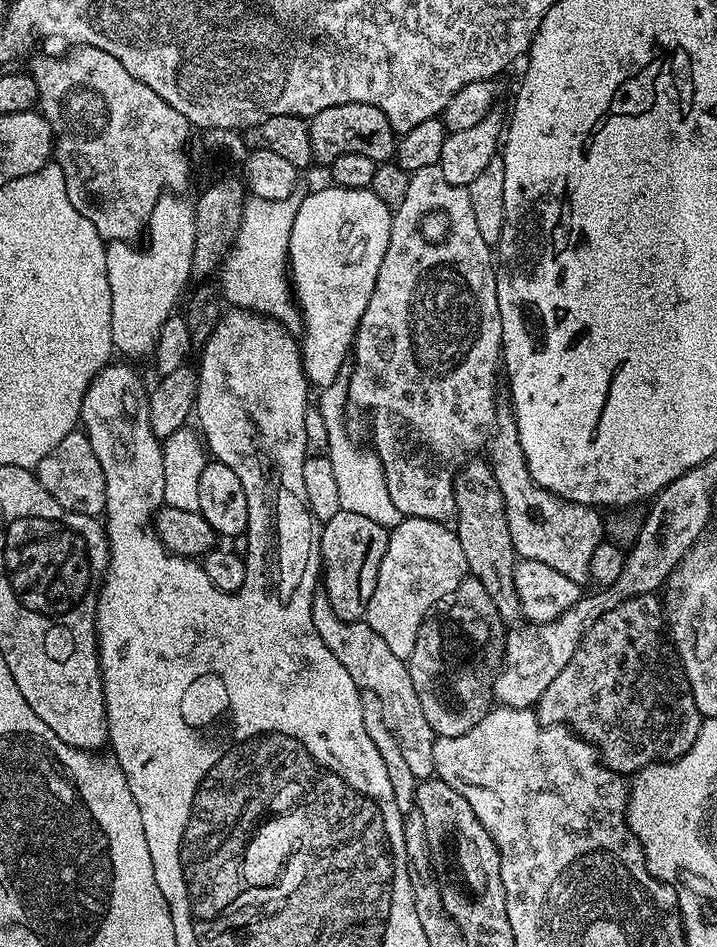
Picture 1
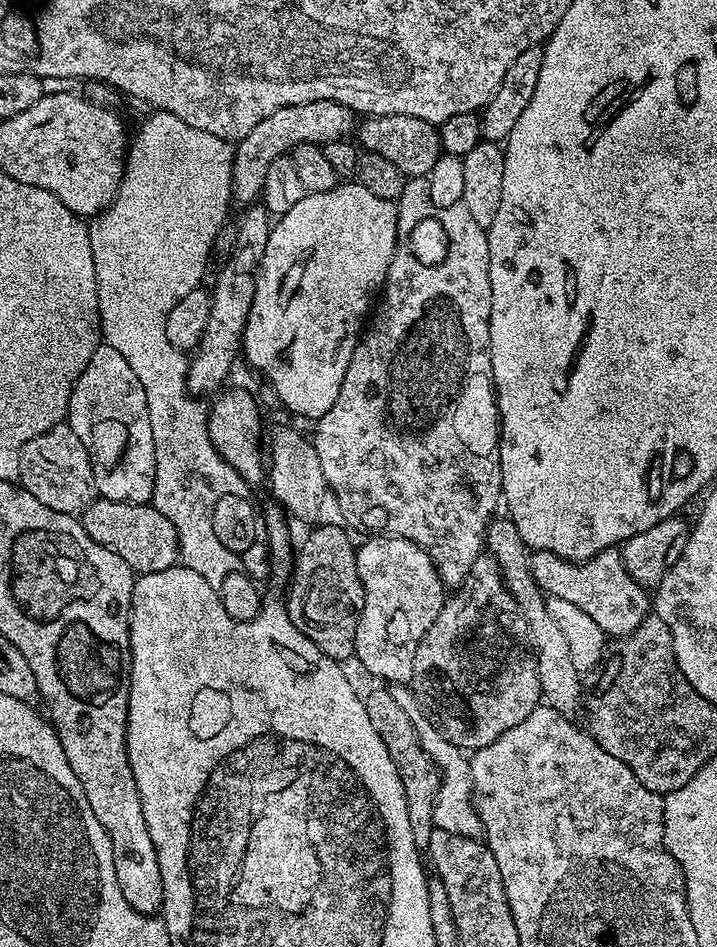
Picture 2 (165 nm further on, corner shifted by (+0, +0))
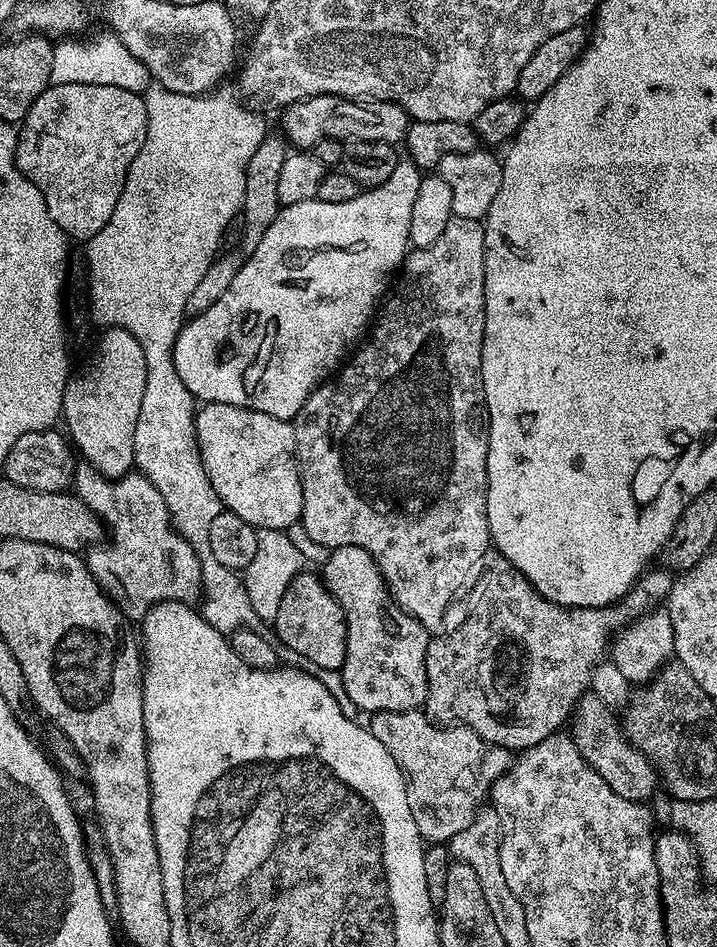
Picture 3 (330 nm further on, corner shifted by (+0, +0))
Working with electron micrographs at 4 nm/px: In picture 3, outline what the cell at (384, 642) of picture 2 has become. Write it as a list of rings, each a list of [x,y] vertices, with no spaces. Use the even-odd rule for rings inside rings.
[[[342,546],[341,548],[333,548],[328,553],[328,560],[322,564],[322,579],[332,597],[342,606],[344,617],[346,618],[346,658],[344,659],[344,667],[340,669],[338,675],[345,686],[345,694],[347,703],[352,703],[354,707],[361,708],[367,714],[375,714],[377,712],[410,712],[419,709],[423,705],[426,698],[426,690],[428,683],[426,682],[426,650],[428,649],[428,641],[430,633],[425,630],[419,622],[412,616],[406,615],[404,611],[396,604],[390,602],[388,589],[384,586],[384,579],[378,570],[378,566],[374,562],[374,558],[366,550],[362,550],[362,546]]]

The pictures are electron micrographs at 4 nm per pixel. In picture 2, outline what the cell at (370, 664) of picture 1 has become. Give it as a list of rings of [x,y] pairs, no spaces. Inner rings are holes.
[[[393,687],[391,694],[394,702],[398,702],[402,710],[406,710],[406,718],[410,718],[422,750],[426,750],[426,754],[435,762],[436,769],[440,772],[440,789],[436,792],[436,800],[432,804],[432,827],[450,830],[452,834],[483,837],[484,827],[472,801],[472,775],[470,774],[472,762],[466,755],[465,749],[458,747],[442,735],[440,729],[432,723],[431,716],[420,707],[420,702],[411,687]]]

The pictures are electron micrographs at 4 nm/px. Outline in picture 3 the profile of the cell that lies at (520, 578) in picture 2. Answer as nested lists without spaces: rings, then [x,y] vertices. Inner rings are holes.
[[[591,690],[584,693],[584,697],[572,710],[570,735],[578,746],[578,754],[582,754],[589,766],[602,774],[602,782],[606,782],[614,794],[622,794],[622,798],[637,802],[651,801],[651,796],[658,789],[655,766],[648,761],[646,754],[642,754],[629,742],[617,713]]]

